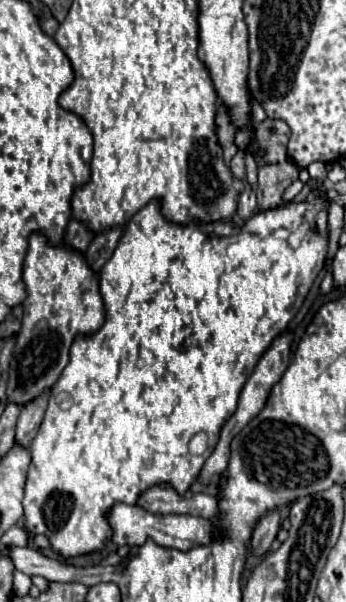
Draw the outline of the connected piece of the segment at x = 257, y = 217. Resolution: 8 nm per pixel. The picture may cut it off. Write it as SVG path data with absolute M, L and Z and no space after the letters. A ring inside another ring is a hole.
M313 197L311 201L303 201L303 203L291 203L287 207L277 207L273 211L259 211L251 219L247 219L247 223L241 229L237 229L233 223L209 223L200 226L194 223L189 223L189 225L167 223L159 213L159 203L155 201L151 201L137 215L133 215L125 227L125 233L113 257L105 263L99 275L99 287L101 287L101 297L105 305L105 323L101 325L97 333L89 337L77 337L73 341L73 347L69 353L71 359L67 367L63 369L63 375L51 389L45 419L39 427L39 433L35 435L31 443L31 465L27 473L25 499L23 499L23 509L25 509L23 529L29 535L45 535L51 543L51 549L61 559L67 561L77 555L105 551L107 543L113 537L113 529L109 525L109 511L115 503L135 505L141 493L161 483L169 483L179 495L185 495L193 479L199 475L209 453L213 453L217 445L219 429L235 413L239 393L245 381L249 379L249 373L253 373L253 365L257 365L257 361L261 359L261 353L265 353L265 349L269 349L269 345L287 329L289 321L297 315L299 307L303 305L313 279L323 269L323 261L327 255L327 233L329 233L327 231L327 205L319 197ZM301 225L307 225L309 231L305 233L301 245L293 249L289 247L287 239ZM315 227L319 227L319 233L311 231ZM201 431L207 435L207 451L195 457L189 453L189 441L193 435Z

